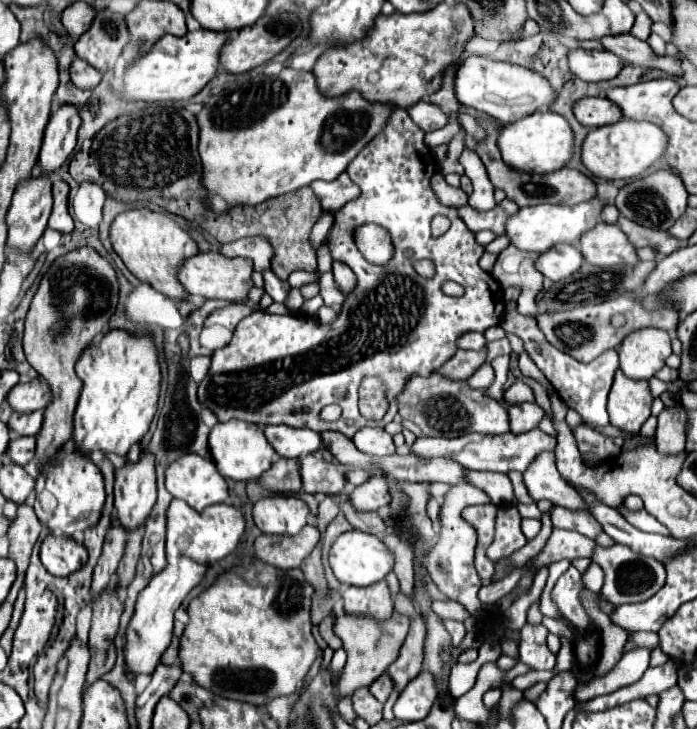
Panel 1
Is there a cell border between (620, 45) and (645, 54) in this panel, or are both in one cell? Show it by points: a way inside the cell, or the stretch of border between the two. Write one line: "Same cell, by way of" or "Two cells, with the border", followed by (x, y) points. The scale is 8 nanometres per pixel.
Same cell, by way of (633, 45)

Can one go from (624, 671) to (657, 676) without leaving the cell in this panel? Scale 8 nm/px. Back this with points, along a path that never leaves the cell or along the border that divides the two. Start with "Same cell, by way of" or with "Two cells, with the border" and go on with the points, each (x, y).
Two cells, with the border (595, 698), (636, 683), (636, 681), (639, 681), (644, 676), (646, 669), (649, 669), (649, 667)

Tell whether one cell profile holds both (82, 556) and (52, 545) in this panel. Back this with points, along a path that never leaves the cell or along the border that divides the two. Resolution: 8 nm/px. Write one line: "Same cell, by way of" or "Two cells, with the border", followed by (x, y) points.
Same cell, by way of (83, 554), (65, 544)

